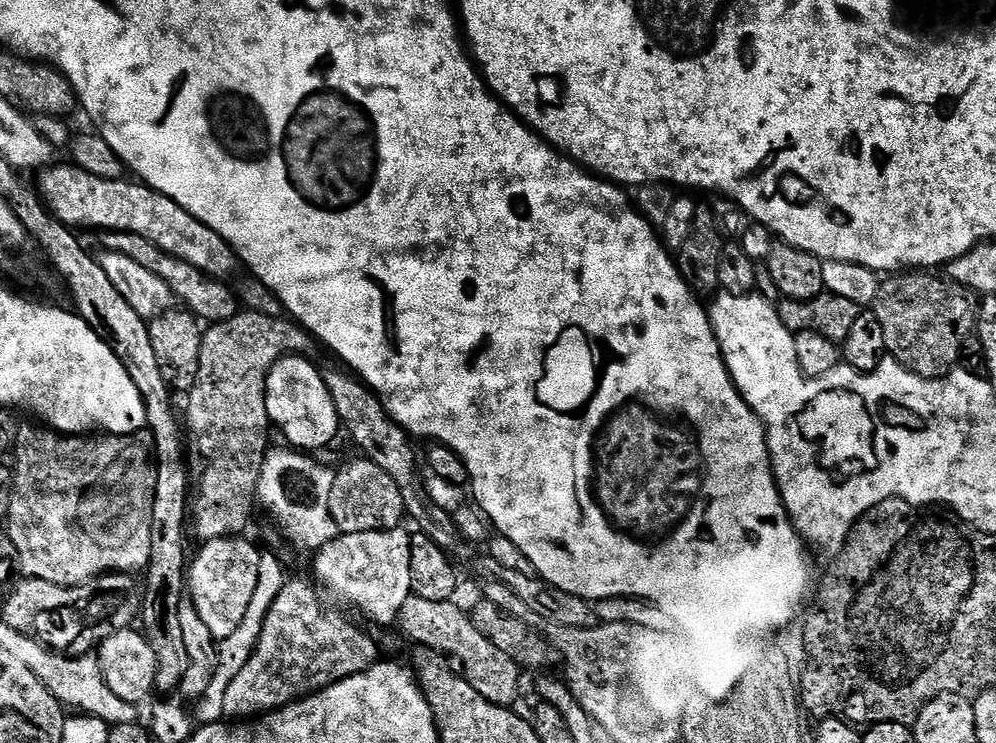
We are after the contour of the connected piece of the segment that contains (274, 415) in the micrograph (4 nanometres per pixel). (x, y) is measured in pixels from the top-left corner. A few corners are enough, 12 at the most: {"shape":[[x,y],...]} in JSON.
{"shape":[[283,356],[262,397],[296,450],[341,431],[320,368]]}

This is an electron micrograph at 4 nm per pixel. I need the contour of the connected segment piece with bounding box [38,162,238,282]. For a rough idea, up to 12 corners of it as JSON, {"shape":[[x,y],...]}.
{"shape":[[43,169],[40,199],[73,230],[139,234],[231,281],[236,251],[128,178]]}

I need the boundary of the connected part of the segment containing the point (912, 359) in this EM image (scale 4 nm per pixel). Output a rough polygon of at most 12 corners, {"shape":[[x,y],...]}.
{"shape":[[889,275],[870,306],[887,355],[927,380],[961,363],[969,289]]}

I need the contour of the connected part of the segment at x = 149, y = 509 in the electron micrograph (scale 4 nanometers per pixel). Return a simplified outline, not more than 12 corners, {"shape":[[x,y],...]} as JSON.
{"shape":[[18,430],[19,571],[147,569],[152,433]]}

